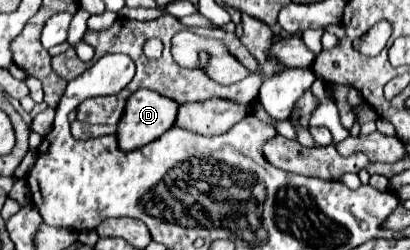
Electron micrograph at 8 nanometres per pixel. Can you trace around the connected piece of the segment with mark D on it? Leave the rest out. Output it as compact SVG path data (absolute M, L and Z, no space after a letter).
M140 89L132 93L116 131L120 149L140 149L144 147L144 143L158 139L174 125L176 113L178 105L168 97L160 97L150 89Z

